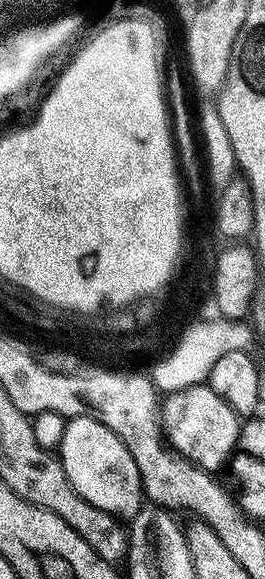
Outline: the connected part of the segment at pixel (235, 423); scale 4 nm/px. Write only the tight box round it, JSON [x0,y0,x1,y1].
[161,382,243,473]

